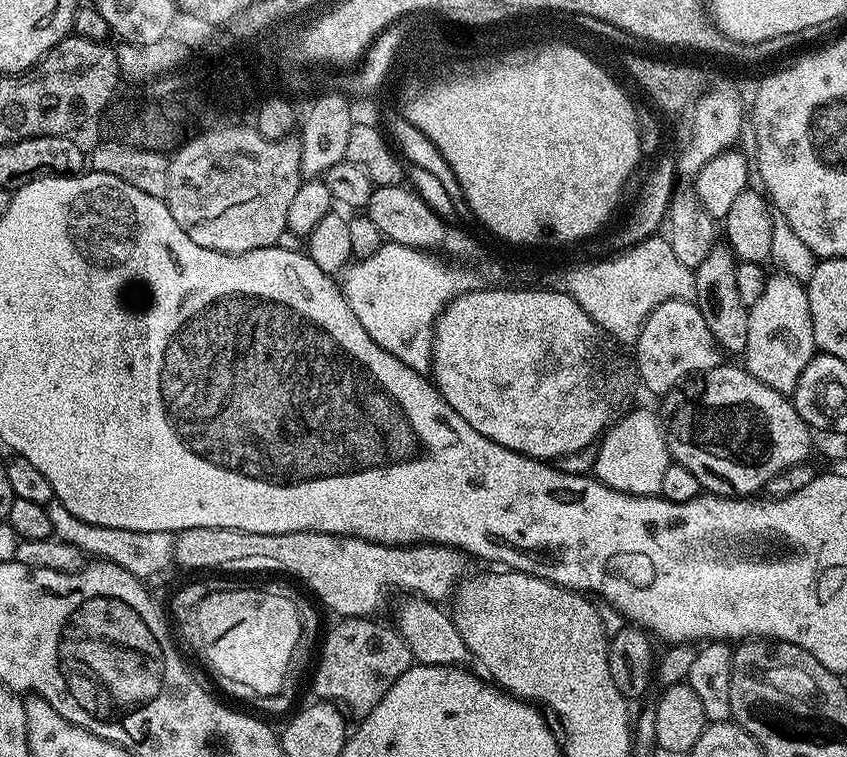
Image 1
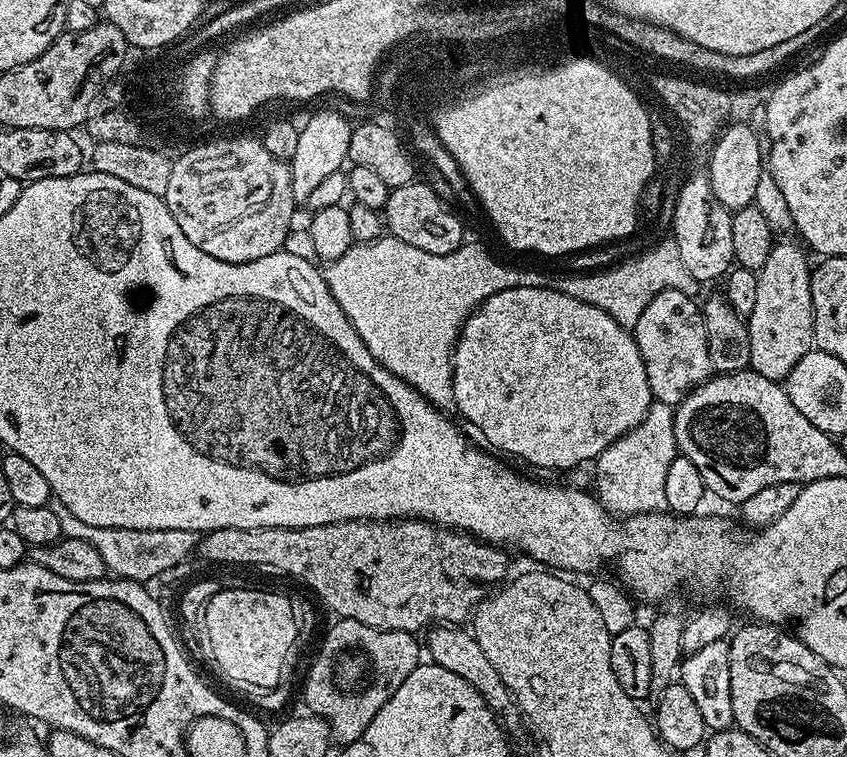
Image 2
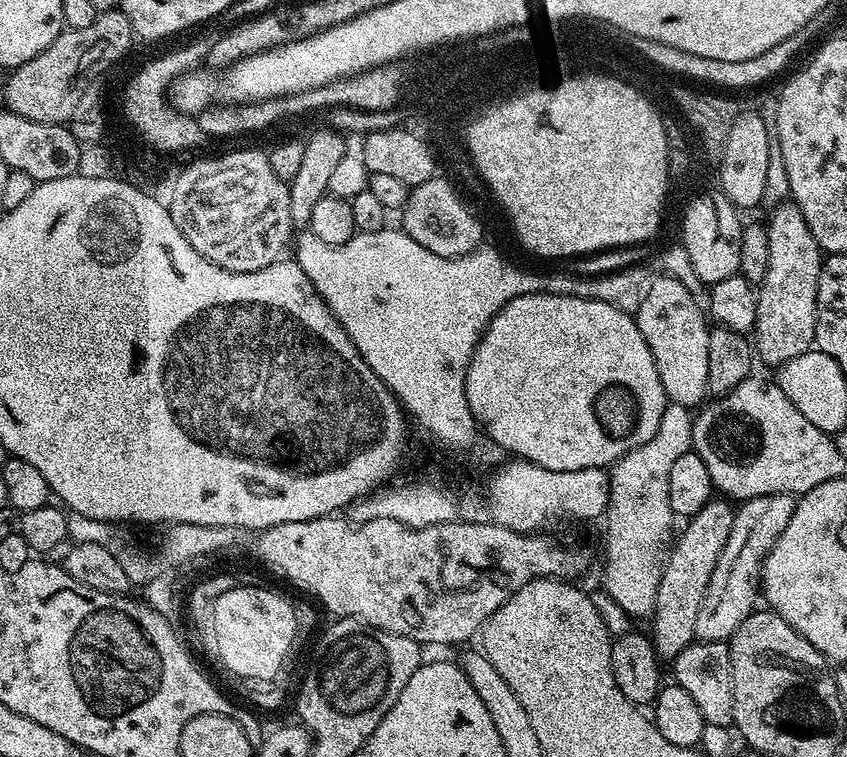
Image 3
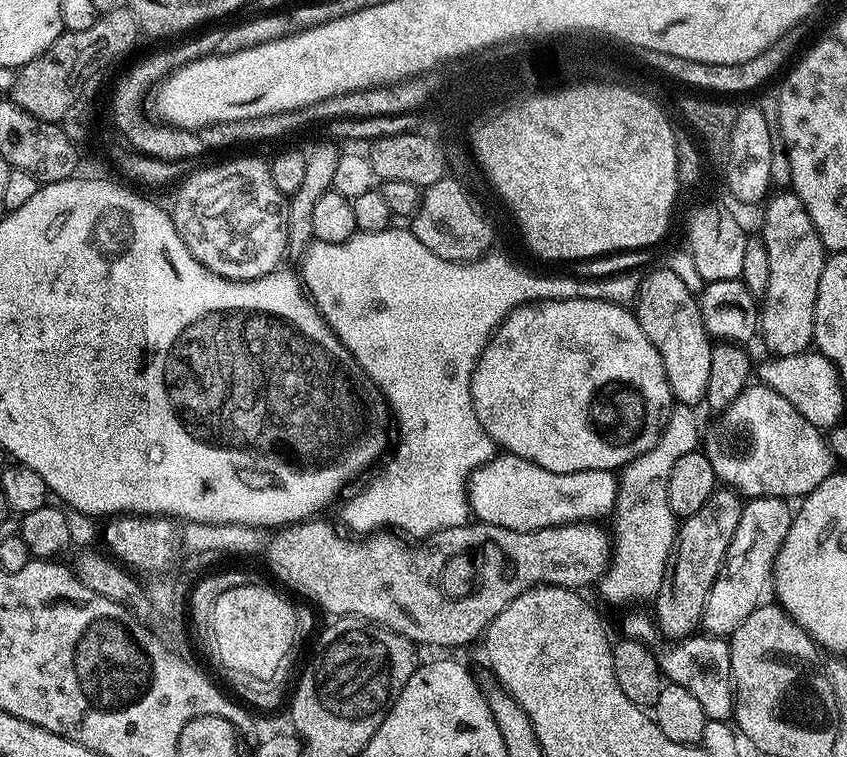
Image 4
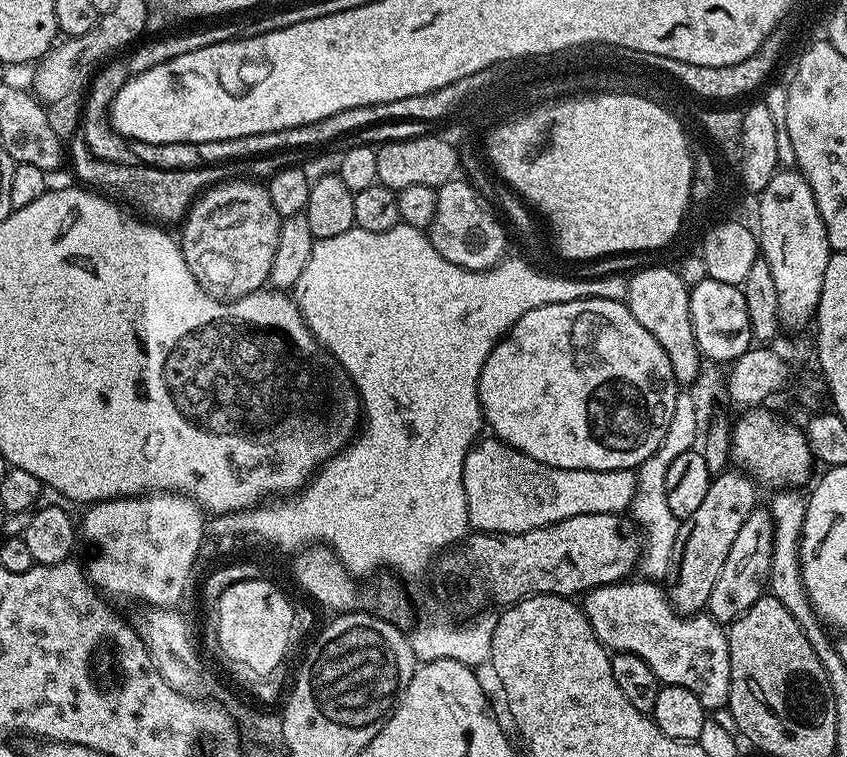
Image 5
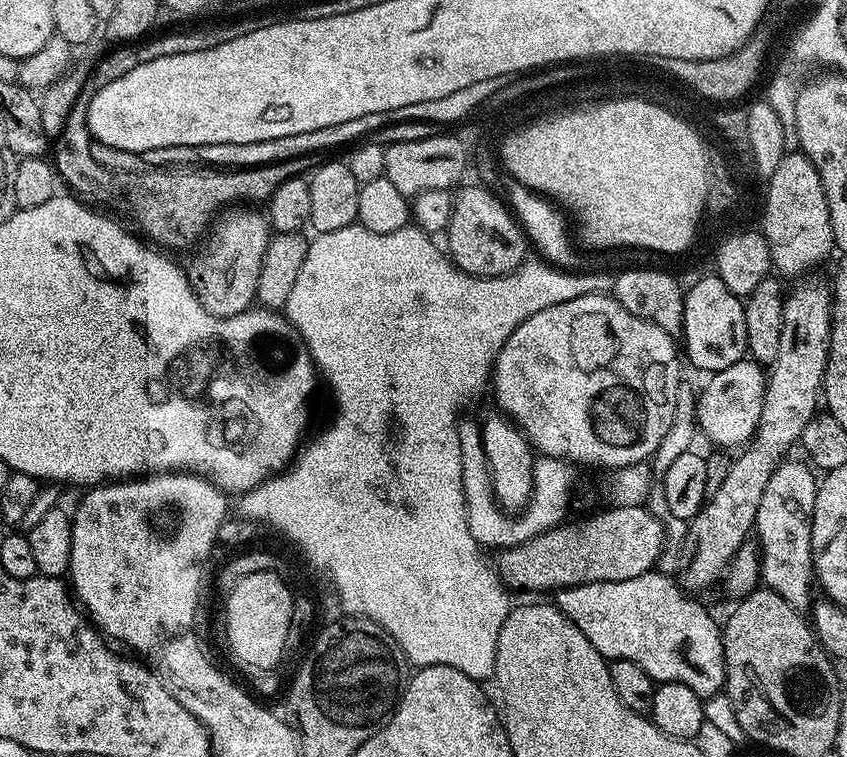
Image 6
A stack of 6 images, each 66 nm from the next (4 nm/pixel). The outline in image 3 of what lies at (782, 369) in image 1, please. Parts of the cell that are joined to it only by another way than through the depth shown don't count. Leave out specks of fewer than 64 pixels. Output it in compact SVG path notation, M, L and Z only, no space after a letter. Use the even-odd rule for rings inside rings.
M791 202L777 204L771 209L772 217L766 220L770 242L770 266L766 278L758 286L756 298L756 326L754 329L754 352L768 364L779 366L798 358L798 354L809 351L816 343L816 299L818 278L822 263L822 249L814 238L808 223L802 218L802 210Z

